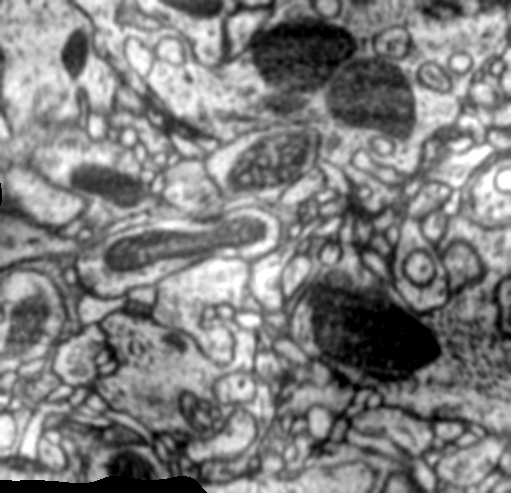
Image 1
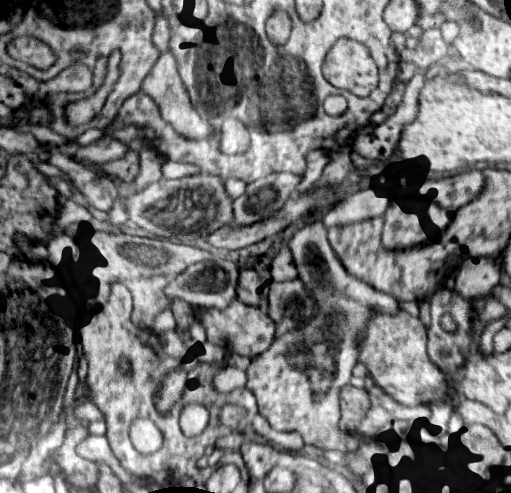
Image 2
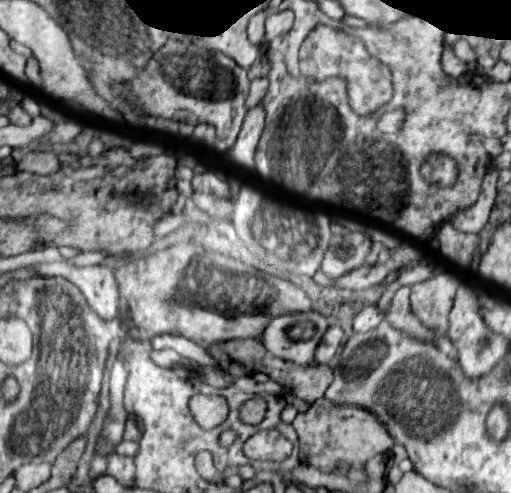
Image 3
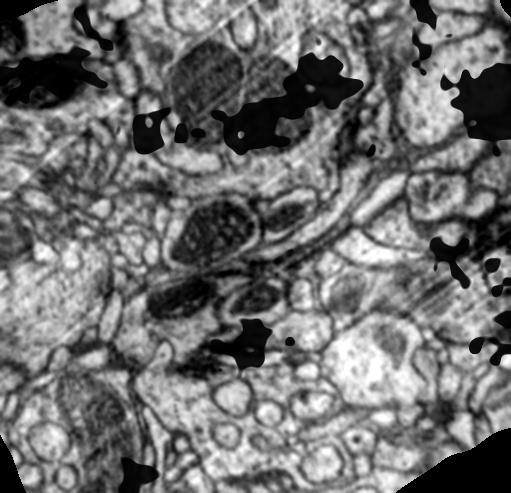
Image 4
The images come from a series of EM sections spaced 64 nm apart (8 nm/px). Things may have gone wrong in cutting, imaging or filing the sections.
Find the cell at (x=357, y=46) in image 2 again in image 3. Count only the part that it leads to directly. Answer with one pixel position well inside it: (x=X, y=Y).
(x=438, y=170)

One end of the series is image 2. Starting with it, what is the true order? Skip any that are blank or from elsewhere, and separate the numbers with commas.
2, 4, 3, 1

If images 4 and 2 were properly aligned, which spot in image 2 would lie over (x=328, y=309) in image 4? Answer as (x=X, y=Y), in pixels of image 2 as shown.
(x=274, y=318)

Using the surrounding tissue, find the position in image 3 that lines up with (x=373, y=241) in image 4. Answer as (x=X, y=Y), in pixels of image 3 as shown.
(x=413, y=312)

